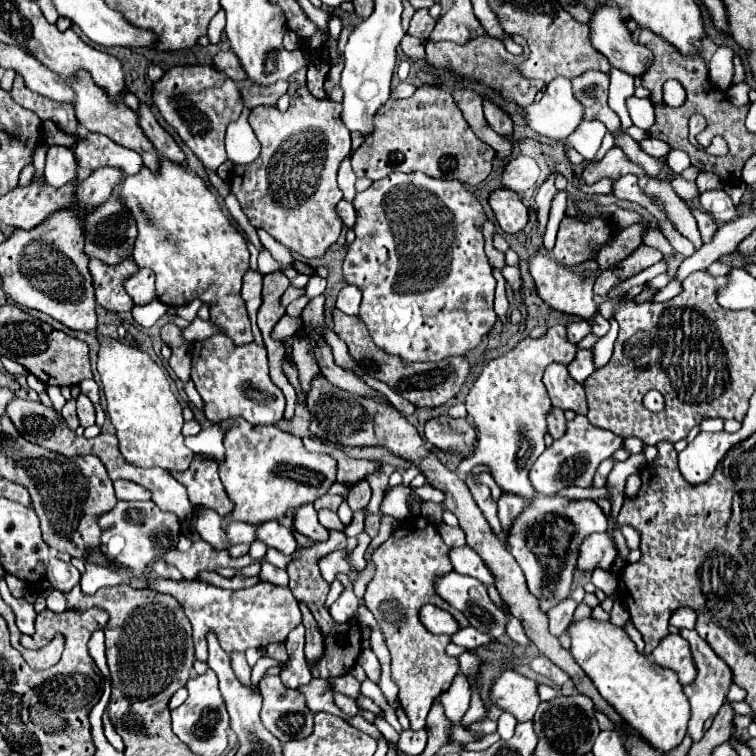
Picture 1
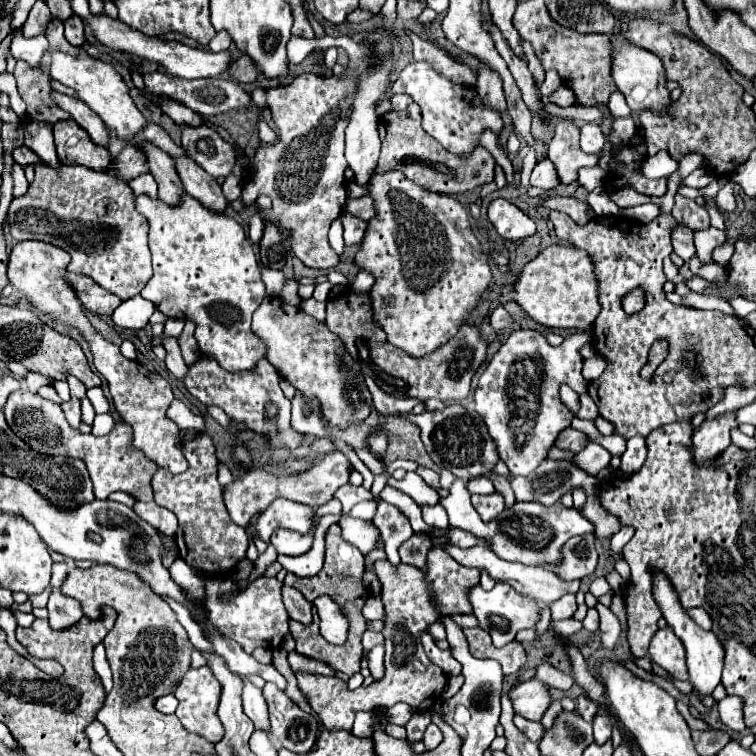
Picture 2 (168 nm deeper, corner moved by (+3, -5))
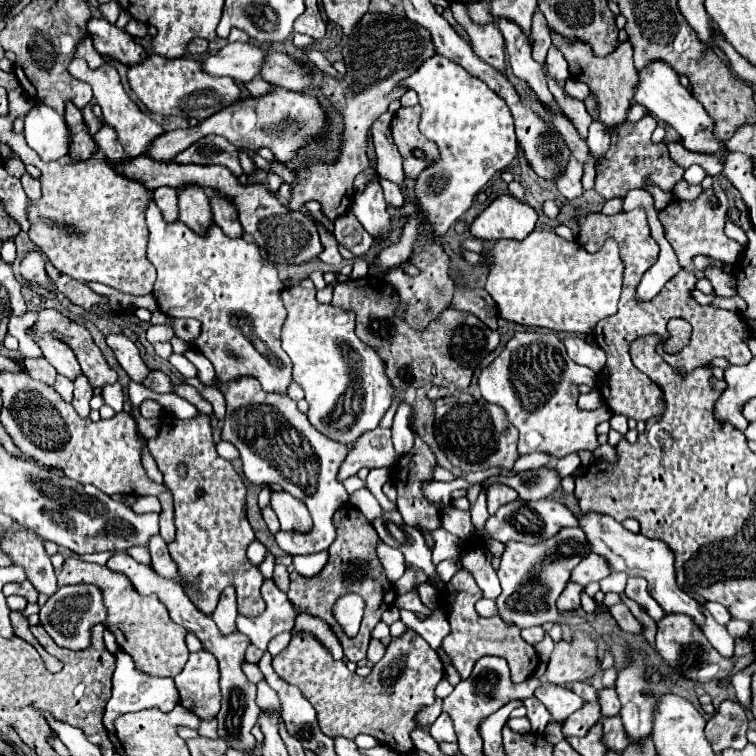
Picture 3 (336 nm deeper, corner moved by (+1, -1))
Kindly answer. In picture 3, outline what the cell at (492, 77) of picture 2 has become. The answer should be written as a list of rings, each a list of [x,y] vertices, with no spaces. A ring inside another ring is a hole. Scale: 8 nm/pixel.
[[[450,2],[450,8],[454,12],[454,18],[458,24],[464,26],[464,30],[470,36],[472,50],[478,58],[482,58],[486,64],[496,68],[498,72],[506,70],[506,58],[504,58],[504,38],[500,36],[500,30],[494,24],[488,24],[480,28],[478,24],[472,24],[468,20],[468,14],[464,12],[464,4]]]

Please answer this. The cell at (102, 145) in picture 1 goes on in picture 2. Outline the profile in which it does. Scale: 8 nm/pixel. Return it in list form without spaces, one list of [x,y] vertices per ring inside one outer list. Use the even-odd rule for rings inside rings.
[[[142,174],[134,180],[130,180],[130,188],[132,188],[134,196],[146,194],[150,198],[158,198],[158,186],[156,186],[156,180],[152,174]]]

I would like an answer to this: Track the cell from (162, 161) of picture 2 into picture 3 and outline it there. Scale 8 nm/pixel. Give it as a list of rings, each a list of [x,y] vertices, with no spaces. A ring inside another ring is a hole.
[[[186,184],[178,188],[178,216],[188,228],[204,234],[208,224],[212,224],[208,194],[194,184]]]

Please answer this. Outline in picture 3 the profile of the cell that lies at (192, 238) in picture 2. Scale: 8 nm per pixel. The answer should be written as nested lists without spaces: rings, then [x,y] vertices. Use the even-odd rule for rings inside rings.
[[[148,202],[146,224],[150,230],[148,260],[158,270],[152,294],[166,316],[196,318],[202,322],[202,332],[194,340],[194,348],[214,364],[216,378],[220,382],[228,382],[238,376],[254,376],[266,392],[286,392],[292,380],[292,364],[280,346],[280,328],[284,322],[280,292],[284,290],[284,284],[278,278],[274,264],[260,258],[256,244],[246,238],[230,238],[216,224],[210,224],[204,234],[196,234],[180,220],[166,222],[154,202]]]

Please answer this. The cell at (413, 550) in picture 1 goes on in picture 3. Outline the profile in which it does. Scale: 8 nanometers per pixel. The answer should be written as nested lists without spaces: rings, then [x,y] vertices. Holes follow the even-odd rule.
[[[412,628],[390,640],[384,658],[366,678],[350,672],[344,662],[332,660],[328,650],[310,634],[292,636],[288,648],[272,660],[274,672],[300,688],[318,712],[318,724],[330,738],[370,734],[396,752],[412,752],[410,732],[416,728],[414,714],[422,706],[434,704],[434,688],[444,678],[444,664],[438,654]]]

